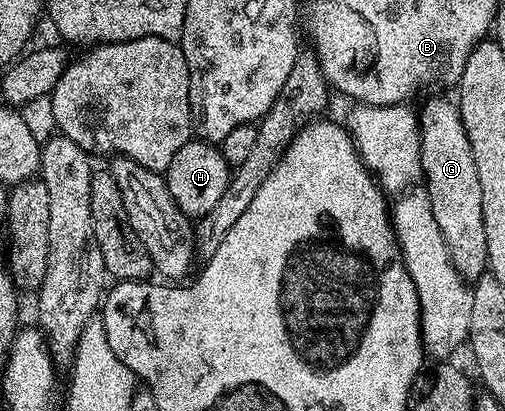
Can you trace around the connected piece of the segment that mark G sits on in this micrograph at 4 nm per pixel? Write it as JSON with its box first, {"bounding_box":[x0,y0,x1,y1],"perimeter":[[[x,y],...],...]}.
{"bounding_box":[419,99,487,281],"perimeter":[[[429,99],[419,111],[421,129],[421,173],[425,182],[424,194],[429,196],[429,211],[435,215],[439,233],[447,245],[447,253],[455,269],[466,281],[476,281],[486,274],[487,229],[483,229],[483,189],[479,185],[479,169],[475,169],[475,153],[471,153],[471,141],[467,141],[467,129],[463,129],[461,113],[456,102],[449,99]]]}

